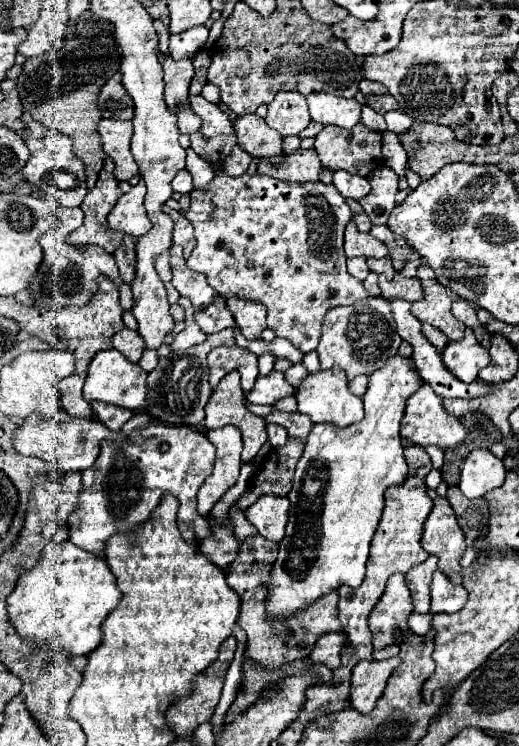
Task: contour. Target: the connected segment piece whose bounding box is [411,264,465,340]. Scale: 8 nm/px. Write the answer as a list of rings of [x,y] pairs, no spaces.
[[[421,264],[417,268],[417,278],[421,280],[425,298],[413,302],[411,312],[421,322],[429,322],[431,326],[445,332],[449,340],[461,340],[465,326],[451,314],[451,298],[447,294],[447,288],[437,282],[433,270],[427,264]]]

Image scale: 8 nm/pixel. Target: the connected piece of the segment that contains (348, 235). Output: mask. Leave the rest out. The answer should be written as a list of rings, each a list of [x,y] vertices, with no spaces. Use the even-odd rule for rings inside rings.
[[[353,222],[347,224],[345,228],[345,256],[363,256],[363,258],[385,258],[389,254],[387,246],[373,238],[371,234],[361,234]]]

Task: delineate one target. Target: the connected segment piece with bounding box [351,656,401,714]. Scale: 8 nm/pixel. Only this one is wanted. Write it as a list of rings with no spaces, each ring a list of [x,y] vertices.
[[[387,658],[387,660],[373,660],[373,662],[359,662],[351,674],[351,708],[369,714],[383,694],[387,678],[391,672],[401,664],[401,658]]]

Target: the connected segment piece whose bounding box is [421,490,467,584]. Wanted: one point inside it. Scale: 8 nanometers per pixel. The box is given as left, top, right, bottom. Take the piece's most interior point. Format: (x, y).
(442, 536)

